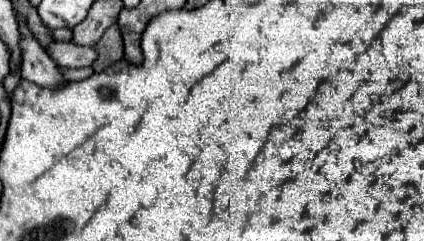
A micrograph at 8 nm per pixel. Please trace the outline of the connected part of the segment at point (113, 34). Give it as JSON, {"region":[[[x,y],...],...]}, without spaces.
{"region":[[[112,24],[112,28],[108,28],[104,32],[104,36],[92,46],[98,54],[98,60],[92,64],[94,72],[100,72],[102,68],[110,66],[112,62],[124,58],[124,46],[122,46],[122,36],[116,24]]]}

